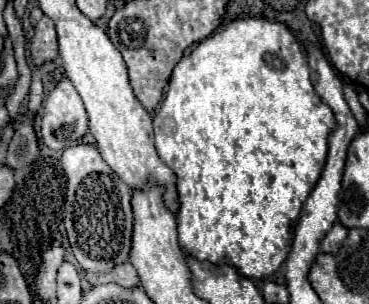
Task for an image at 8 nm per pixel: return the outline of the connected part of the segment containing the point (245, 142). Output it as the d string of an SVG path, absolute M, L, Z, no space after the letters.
M238 18L238 20L232 20L224 30L214 32L212 36L194 44L174 66L170 82L168 82L166 98L162 106L158 108L158 112L154 114L154 134L156 134L158 156L176 174L176 190L178 190L178 204L180 204L176 222L178 222L178 240L180 240L182 252L200 262L212 262L214 266L222 266L222 264L234 266L246 278L264 278L264 276L274 274L286 262L288 252L292 250L290 242L296 230L296 220L300 218L302 204L312 192L312 188L316 186L320 172L324 168L326 154L328 154L328 134L334 128L334 124L336 120L334 120L332 110L320 100L310 80L308 58L300 42L296 40L294 32L286 24L266 20L266 18Z

